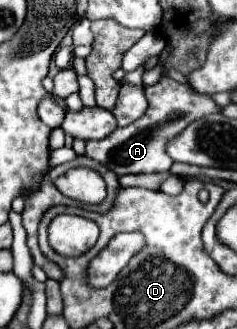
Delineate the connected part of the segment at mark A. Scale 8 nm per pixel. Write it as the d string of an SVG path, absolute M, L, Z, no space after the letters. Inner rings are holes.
M161 77L159 83L145 87L145 97L147 97L147 111L143 117L139 117L135 123L115 129L109 137L97 139L97 141L87 141L87 157L103 163L117 175L127 175L127 173L159 173L159 171L169 171L173 161L169 159L165 145L167 139L175 137L179 131L183 131L191 121L199 119L201 115L217 113L221 111L215 101L209 97L193 91L187 85L181 85L173 81L171 77Z

